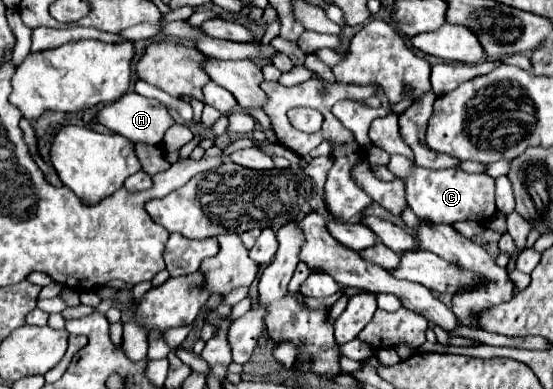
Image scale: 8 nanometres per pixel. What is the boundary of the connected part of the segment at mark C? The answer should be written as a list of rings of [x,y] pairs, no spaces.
[[[390,155],[386,167],[396,175],[396,179],[404,181],[406,201],[420,219],[430,219],[434,223],[488,221],[496,213],[494,179],[486,173],[464,173],[458,169],[422,169],[404,155]]]

